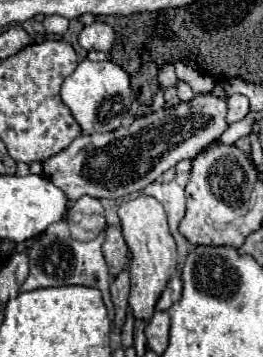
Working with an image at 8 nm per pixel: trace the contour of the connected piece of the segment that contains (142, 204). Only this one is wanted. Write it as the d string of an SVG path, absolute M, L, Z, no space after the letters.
M138 197L134 201L128 201L118 209L118 215L122 219L122 233L126 245L132 253L130 259L132 287L130 287L128 303L136 319L148 321L154 315L154 307L158 297L162 295L162 289L168 285L176 269L176 241L168 229L162 203L158 203L154 197Z

